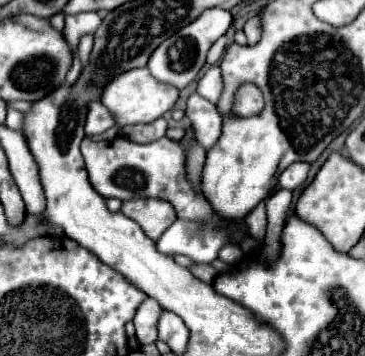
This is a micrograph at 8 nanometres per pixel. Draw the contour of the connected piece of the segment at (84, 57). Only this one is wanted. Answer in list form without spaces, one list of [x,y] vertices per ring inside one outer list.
[[[92,34],[83,35],[81,41],[79,41],[79,59],[83,65],[86,65],[89,61],[89,55],[93,47],[94,36]]]

